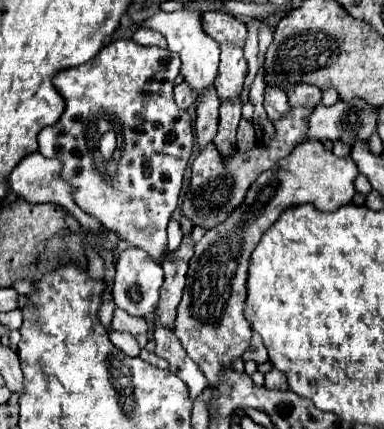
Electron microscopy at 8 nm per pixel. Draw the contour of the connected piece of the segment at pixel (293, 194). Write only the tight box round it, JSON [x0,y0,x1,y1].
[175,141,359,385]

